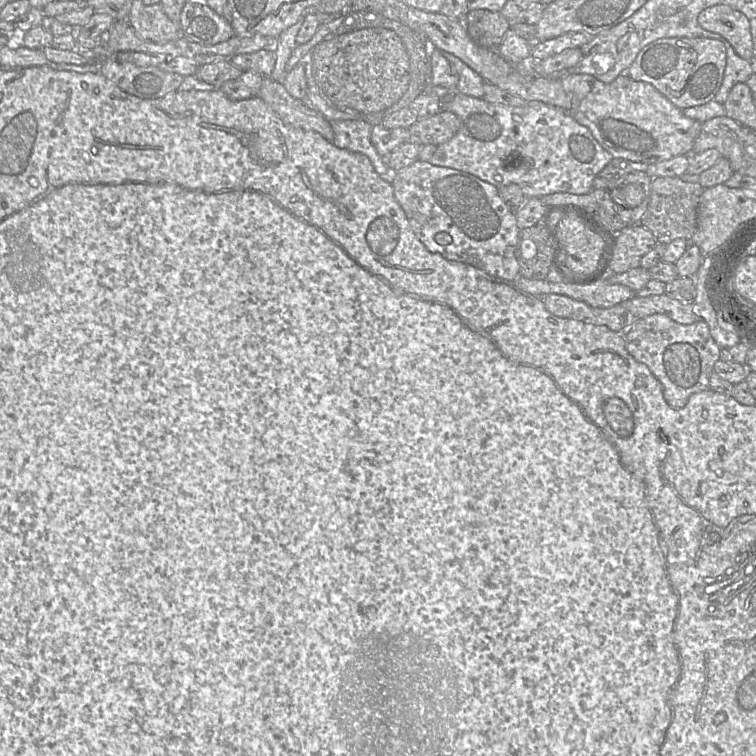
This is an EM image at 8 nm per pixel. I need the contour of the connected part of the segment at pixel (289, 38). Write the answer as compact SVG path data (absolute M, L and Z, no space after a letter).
M309 7L299 17L298 21L284 30L272 45L272 50L275 54L275 66L270 75L270 78L284 85L286 76L286 64L297 46L296 36L303 24L304 18L308 13L315 12L314 7Z

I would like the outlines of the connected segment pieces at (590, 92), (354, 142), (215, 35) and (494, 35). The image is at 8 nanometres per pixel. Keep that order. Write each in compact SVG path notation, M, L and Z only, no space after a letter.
M564 72L558 76L563 88L573 94L573 108L569 113L589 128L598 143L613 157L653 164L691 154L701 122L685 116L682 109L651 84L635 81L627 74L619 75L610 83L589 74Z
M328 120L333 132L332 143L352 152L364 154L371 161L375 171L392 183L396 171L387 165L387 157L382 157L371 142L372 125L364 120Z
M186 2L179 25L182 35L204 46L225 42L235 36L231 23L202 2Z
M477 9L468 11L464 17L464 22L469 36L478 45L488 49L498 49L505 33L511 28L511 22L499 11Z

